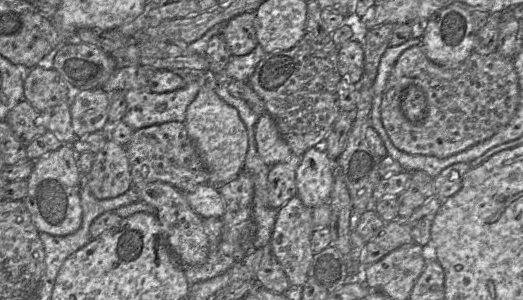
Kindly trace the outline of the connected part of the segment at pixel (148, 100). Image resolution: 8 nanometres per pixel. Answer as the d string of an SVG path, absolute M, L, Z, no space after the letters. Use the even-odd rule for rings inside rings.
M188 80L184 87L164 93L128 90L124 92L127 109L122 121L133 130L172 121L184 123L187 108L201 87L201 81Z

